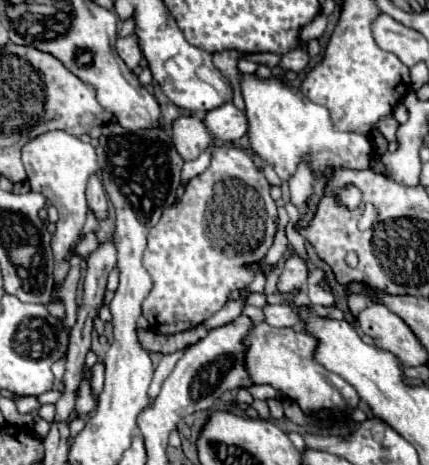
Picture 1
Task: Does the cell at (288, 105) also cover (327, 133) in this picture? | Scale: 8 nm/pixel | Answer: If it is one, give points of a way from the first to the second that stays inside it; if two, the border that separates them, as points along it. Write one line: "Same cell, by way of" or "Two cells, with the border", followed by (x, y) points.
Same cell, by way of (308, 118)

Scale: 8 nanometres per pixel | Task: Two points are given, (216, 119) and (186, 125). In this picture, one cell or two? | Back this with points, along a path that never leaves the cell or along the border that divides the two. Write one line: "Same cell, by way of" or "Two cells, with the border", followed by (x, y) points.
Two cells, with the border (202, 116), (205, 121), (205, 124), (209, 127), (209, 130), (212, 132), (212, 135), (214, 136), (216, 142)

